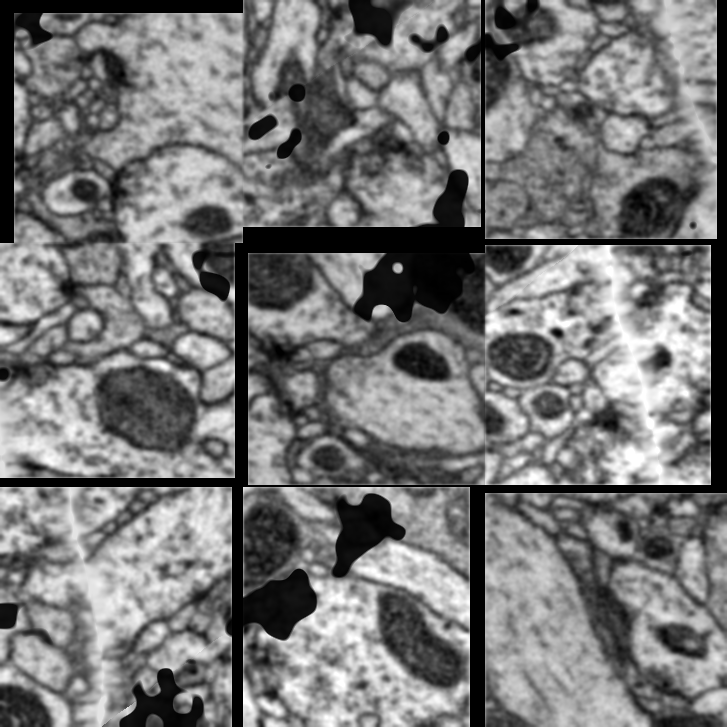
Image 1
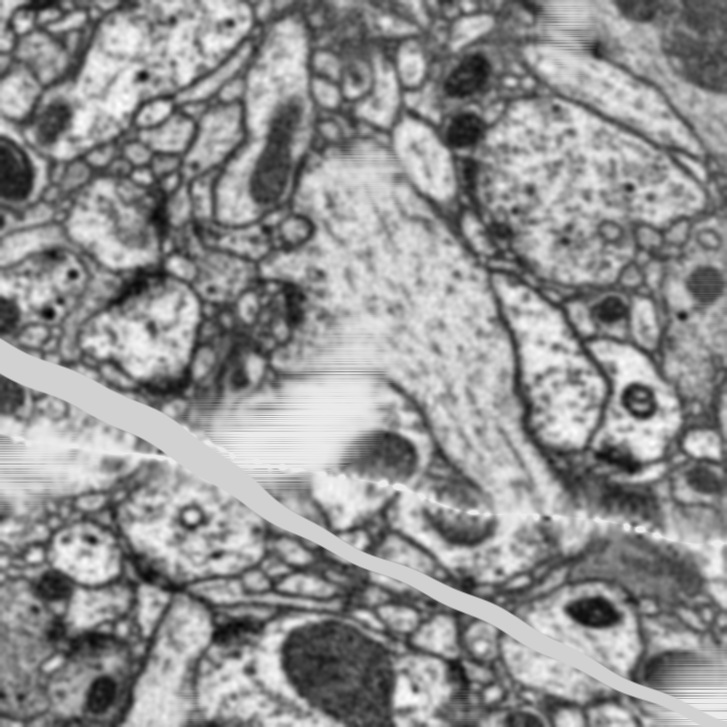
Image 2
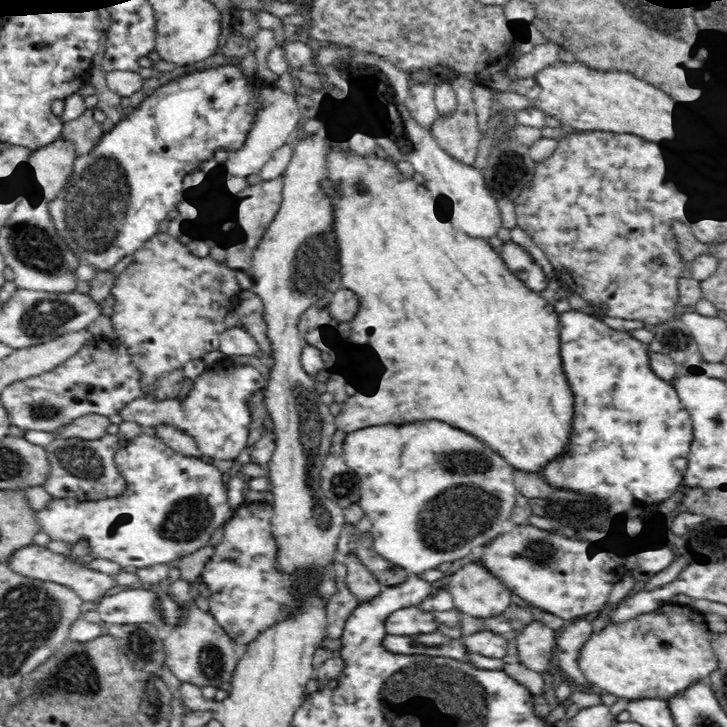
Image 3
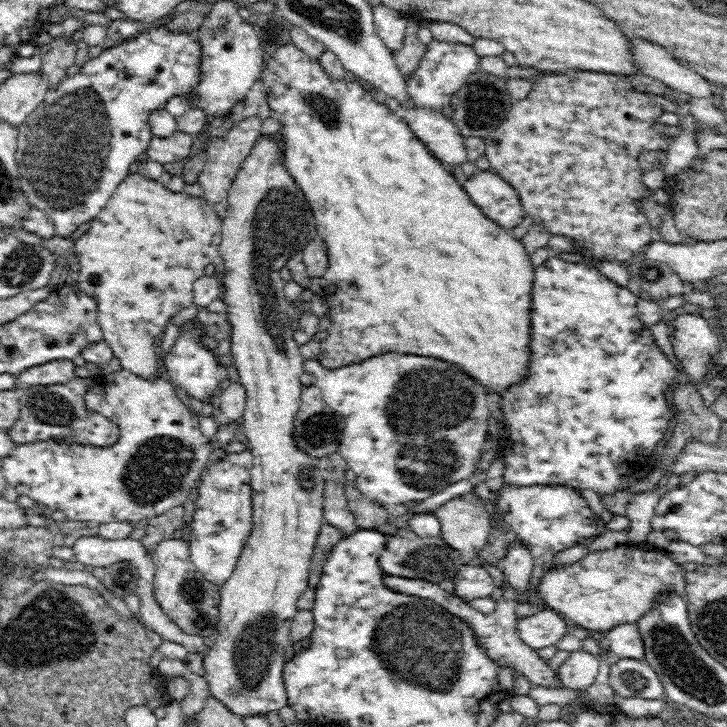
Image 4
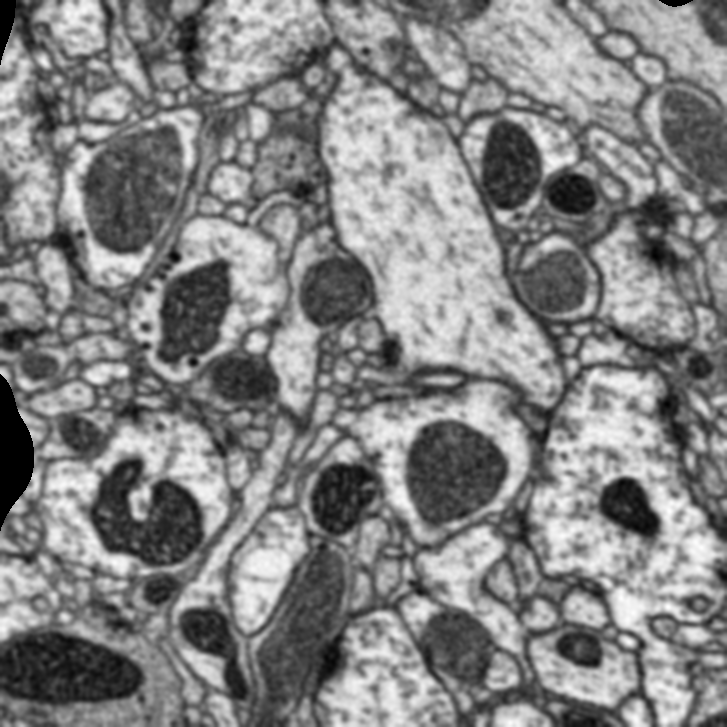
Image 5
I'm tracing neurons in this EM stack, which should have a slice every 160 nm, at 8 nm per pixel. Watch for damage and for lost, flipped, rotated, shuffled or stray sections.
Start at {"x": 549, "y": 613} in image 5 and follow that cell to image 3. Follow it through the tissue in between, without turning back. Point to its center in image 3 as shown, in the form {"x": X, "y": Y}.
{"x": 534, "y": 643}

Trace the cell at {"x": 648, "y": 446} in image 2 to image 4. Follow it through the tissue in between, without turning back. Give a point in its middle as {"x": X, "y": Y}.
{"x": 693, "y": 340}

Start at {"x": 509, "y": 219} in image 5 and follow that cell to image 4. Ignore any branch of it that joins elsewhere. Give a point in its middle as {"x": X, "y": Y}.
{"x": 439, "y": 76}

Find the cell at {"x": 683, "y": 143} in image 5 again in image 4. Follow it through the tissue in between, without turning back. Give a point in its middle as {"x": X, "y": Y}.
{"x": 658, "y": 63}

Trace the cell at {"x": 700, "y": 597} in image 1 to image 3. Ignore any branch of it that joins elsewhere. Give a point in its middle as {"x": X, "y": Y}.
{"x": 714, "y": 336}

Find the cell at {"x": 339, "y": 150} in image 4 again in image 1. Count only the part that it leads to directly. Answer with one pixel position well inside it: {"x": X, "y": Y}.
{"x": 201, "y": 65}

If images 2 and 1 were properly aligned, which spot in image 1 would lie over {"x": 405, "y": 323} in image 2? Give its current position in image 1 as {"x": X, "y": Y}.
{"x": 231, "y": 89}

